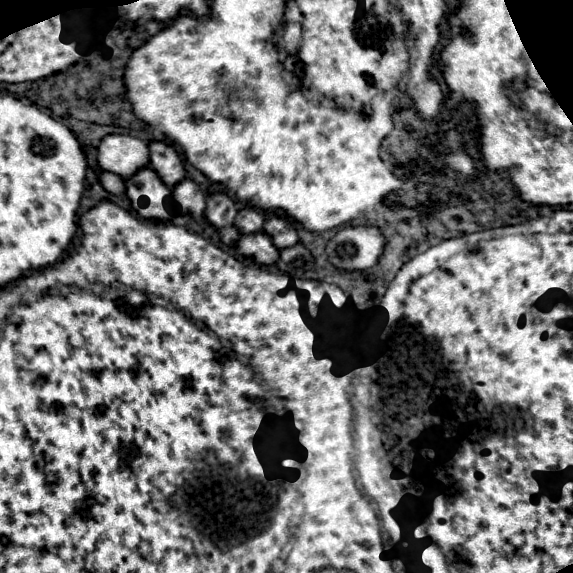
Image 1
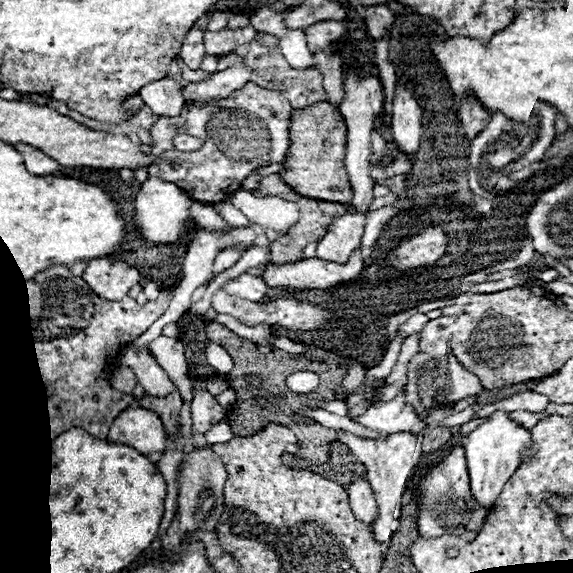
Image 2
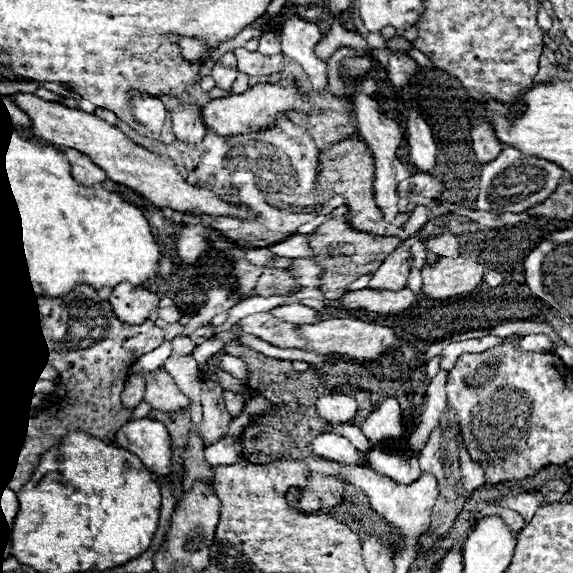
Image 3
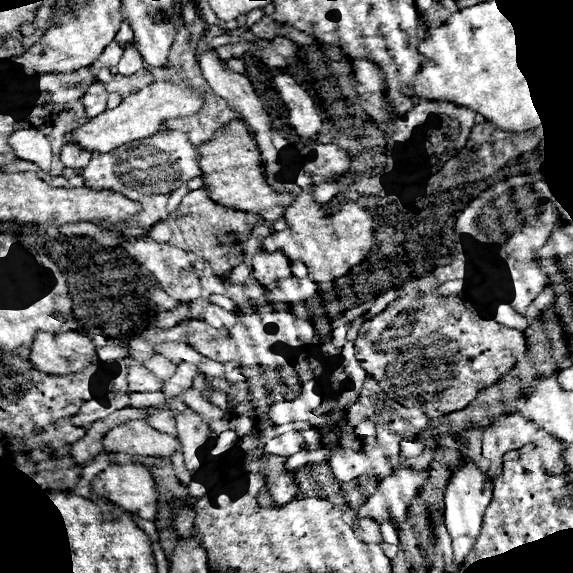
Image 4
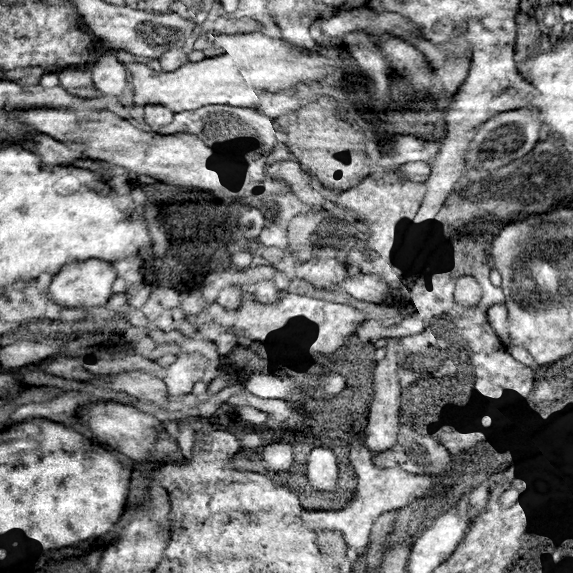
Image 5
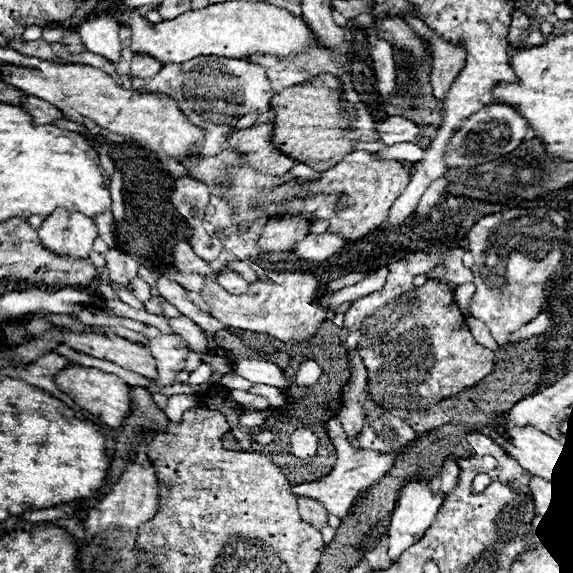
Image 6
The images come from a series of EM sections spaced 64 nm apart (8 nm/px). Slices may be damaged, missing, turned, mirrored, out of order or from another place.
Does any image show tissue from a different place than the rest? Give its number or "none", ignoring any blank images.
1

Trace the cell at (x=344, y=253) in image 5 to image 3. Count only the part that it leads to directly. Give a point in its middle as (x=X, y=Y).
(x=463, y=270)

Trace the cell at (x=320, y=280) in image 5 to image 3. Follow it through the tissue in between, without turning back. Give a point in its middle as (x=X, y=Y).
(x=393, y=274)

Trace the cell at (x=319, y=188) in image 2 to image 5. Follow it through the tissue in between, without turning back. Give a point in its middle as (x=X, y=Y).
(x=330, y=145)

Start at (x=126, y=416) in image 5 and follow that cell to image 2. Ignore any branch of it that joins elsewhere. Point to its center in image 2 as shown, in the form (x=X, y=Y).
(x=146, y=432)

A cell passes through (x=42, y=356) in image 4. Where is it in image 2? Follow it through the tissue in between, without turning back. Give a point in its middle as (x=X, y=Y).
(x=111, y=281)

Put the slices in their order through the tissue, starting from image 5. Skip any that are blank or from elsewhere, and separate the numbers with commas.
5, 6, 4, 3, 2

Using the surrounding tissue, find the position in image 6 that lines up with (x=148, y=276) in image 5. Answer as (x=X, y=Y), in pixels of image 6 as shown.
(x=122, y=245)

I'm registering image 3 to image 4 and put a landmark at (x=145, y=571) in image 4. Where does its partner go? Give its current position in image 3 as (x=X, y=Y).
(x=152, y=526)

